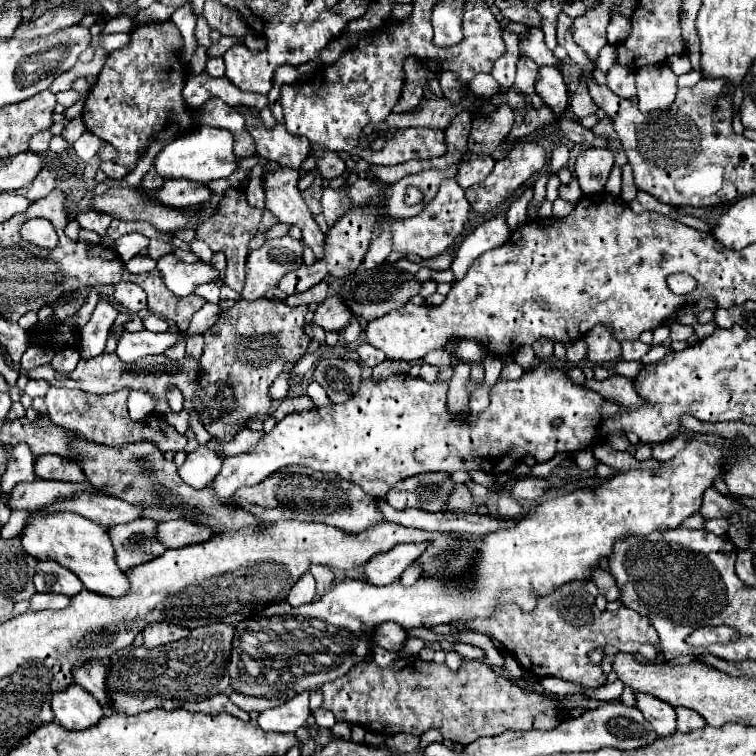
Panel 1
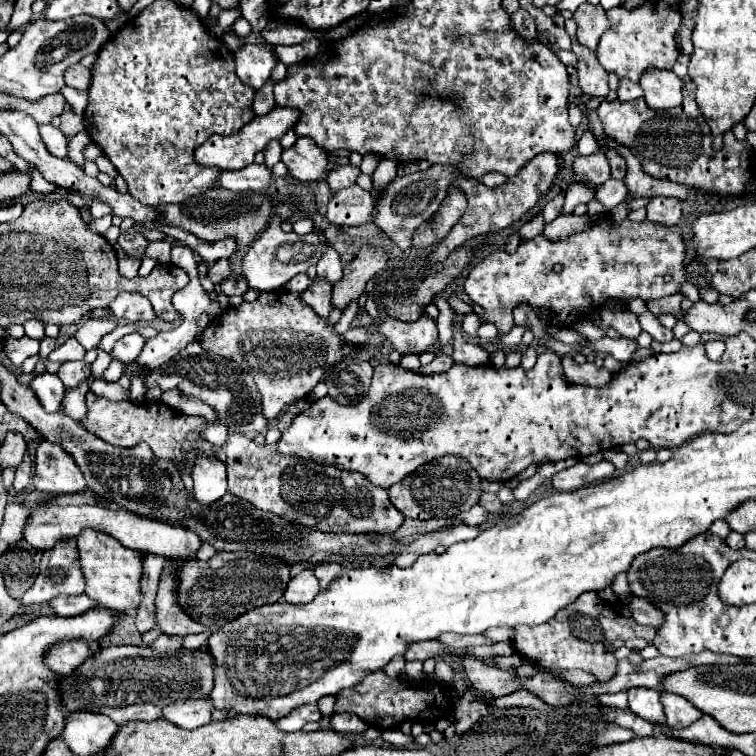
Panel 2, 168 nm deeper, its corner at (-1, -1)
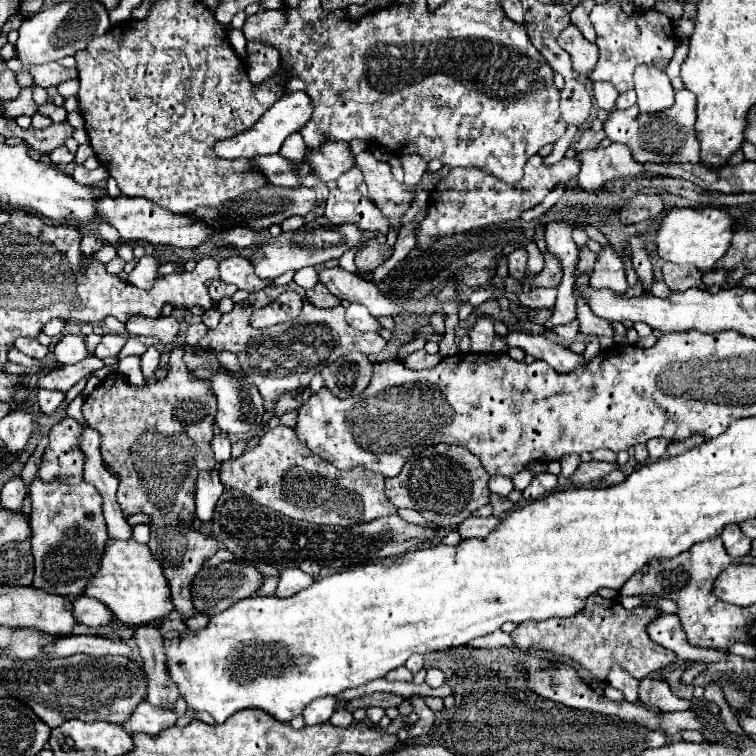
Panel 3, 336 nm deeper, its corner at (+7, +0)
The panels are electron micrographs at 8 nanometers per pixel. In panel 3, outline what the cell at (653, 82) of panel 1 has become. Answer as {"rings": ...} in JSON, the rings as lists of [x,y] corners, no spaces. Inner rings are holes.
{"rings":[[[640,65],[634,71],[634,91],[638,95],[638,109],[642,113],[664,111],[674,105],[674,89],[664,71]]]}

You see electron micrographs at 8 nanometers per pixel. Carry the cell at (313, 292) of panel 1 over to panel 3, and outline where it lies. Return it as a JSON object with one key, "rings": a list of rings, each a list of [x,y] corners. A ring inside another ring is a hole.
{"rings":[[[318,283],[314,289],[306,291],[306,297],[312,305],[320,307],[320,309],[328,309],[328,307],[336,307],[340,303],[340,299],[336,299],[336,295],[332,295],[322,283]]]}

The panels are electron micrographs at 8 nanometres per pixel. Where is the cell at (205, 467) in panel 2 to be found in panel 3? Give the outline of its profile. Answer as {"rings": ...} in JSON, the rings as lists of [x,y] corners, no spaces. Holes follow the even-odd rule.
{"rings":[[[204,471],[198,477],[196,483],[196,517],[202,523],[210,523],[214,515],[214,507],[218,503],[218,497],[222,495],[224,485],[220,483],[220,477],[216,471]]]}

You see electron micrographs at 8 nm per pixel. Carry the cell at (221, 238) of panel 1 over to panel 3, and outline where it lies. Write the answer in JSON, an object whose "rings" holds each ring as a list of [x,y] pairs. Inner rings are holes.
{"rings":[[[216,279],[216,281],[212,281],[212,283],[210,283],[208,291],[210,291],[212,301],[214,301],[214,303],[218,303],[222,297],[232,297],[232,295],[236,293],[236,287],[232,287],[232,285],[228,285],[228,283],[224,283],[224,281]]]}

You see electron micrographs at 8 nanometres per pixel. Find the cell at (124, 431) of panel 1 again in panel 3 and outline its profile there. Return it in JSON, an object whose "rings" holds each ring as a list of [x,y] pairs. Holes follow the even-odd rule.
{"rings":[[[181,347],[174,348],[170,353],[170,375],[158,383],[132,385],[120,373],[110,373],[84,401],[82,413],[86,423],[96,429],[102,437],[100,453],[106,469],[112,475],[118,475],[118,493],[116,499],[126,517],[134,513],[144,513],[150,517],[150,551],[156,561],[162,565],[164,575],[168,577],[174,609],[186,615],[194,613],[192,605],[192,581],[200,573],[204,561],[218,551],[218,539],[210,535],[202,535],[194,525],[194,493],[196,479],[200,471],[212,471],[216,467],[214,451],[210,441],[214,437],[214,419],[216,419],[216,395],[210,389],[208,379],[198,379],[183,361],[184,351]]]}

